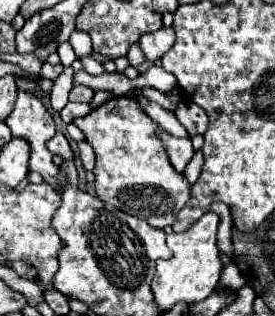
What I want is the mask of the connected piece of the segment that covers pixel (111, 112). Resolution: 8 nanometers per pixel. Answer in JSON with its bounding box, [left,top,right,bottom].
[74,96,190,230]

